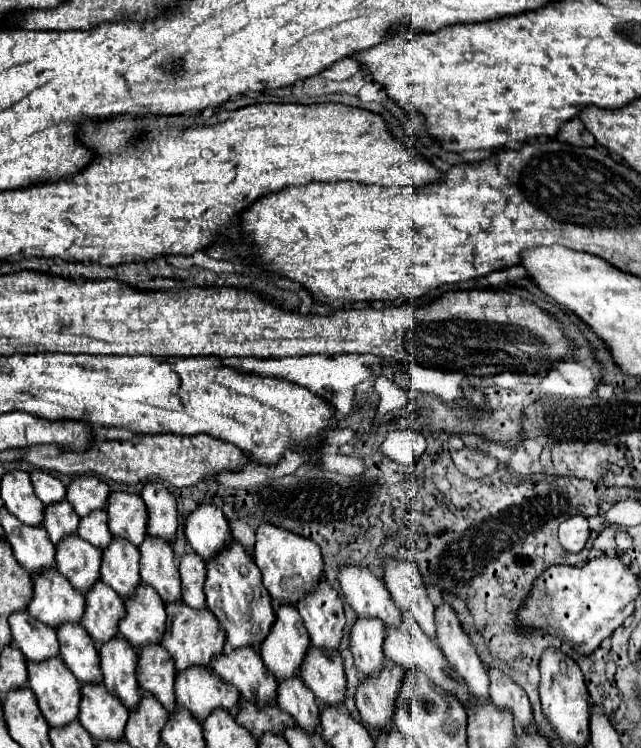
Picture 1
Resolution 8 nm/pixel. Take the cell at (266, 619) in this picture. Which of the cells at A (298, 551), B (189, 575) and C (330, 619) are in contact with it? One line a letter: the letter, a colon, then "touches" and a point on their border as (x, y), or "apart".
A: touches (262, 581)
B: touches (203, 585)
C: apart

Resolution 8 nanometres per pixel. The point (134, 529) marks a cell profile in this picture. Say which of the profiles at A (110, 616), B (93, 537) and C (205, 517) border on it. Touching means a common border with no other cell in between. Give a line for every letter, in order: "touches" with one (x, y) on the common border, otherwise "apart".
A: apart
B: touches (108, 523)
C: apart

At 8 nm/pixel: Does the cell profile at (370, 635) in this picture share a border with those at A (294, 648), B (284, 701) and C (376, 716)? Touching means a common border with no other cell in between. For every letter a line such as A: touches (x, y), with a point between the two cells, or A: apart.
A: apart
B: apart
C: touches (377, 674)

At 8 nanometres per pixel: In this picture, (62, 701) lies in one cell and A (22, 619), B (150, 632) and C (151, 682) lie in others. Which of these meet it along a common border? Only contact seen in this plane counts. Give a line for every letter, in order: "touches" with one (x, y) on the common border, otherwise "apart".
A: touches (42, 661)
B: apart
C: apart

